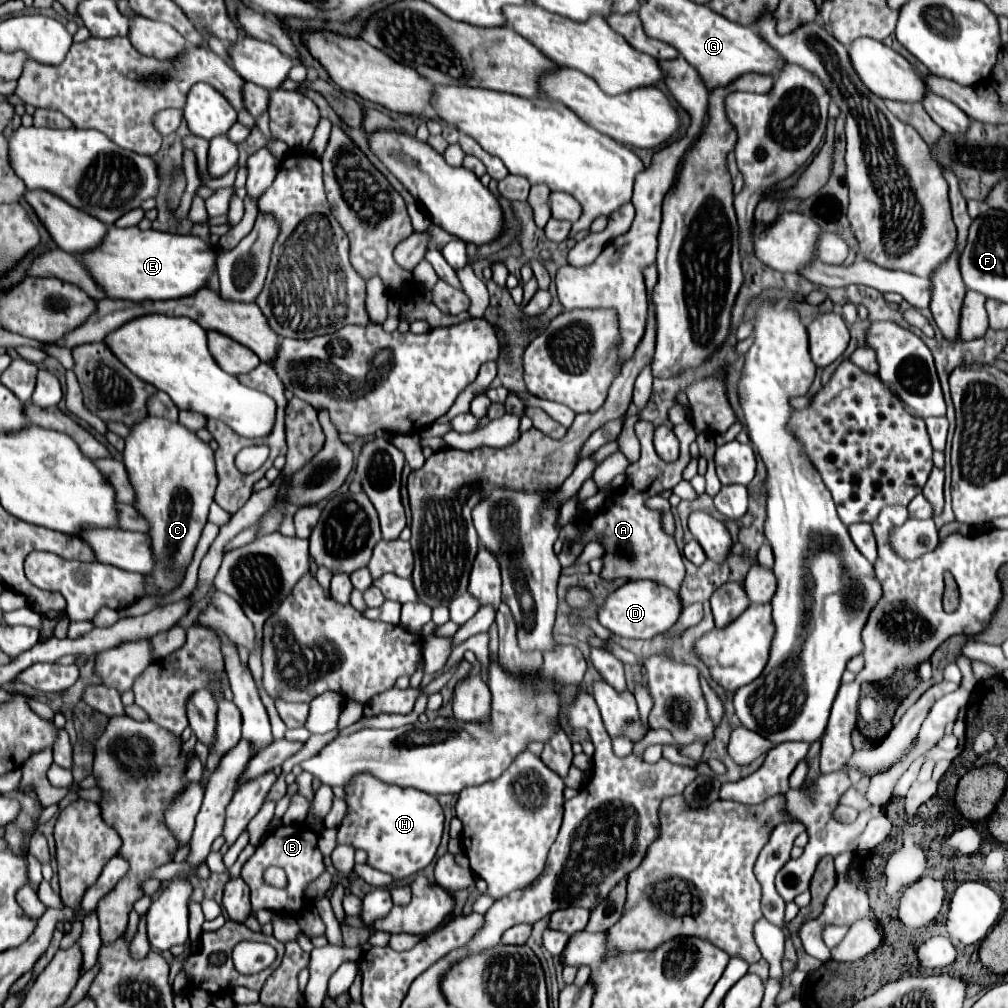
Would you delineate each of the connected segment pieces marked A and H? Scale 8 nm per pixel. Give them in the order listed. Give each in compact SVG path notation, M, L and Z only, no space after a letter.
M637 421L635 423L635 433L641 441L641 459L633 465L627 467L625 471L625 485L619 489L619 493L613 493L611 499L605 501L605 509L599 511L599 513L591 513L591 515L585 515L577 521L577 525L581 527L581 535L577 537L579 543L587 545L591 541L597 541L603 549L605 549L605 555L601 557L603 559L603 569L601 569L601 577L603 579L629 579L629 581L637 581L637 579L649 579L649 581L655 581L659 585L665 585L669 587L671 591L675 591L679 595L679 589L681 589L681 583L685 579L685 565L683 565L683 559L679 555L679 549L675 545L675 539L665 535L663 529L661 529L661 513L659 511L653 511L645 505L645 501L653 495L659 495L661 491L665 489L673 489L679 481L681 481L681 473L683 469L687 467L689 463L689 445L691 441L695 441L695 429L691 423L683 423L676 425L673 430L680 443L679 459L677 461L663 461L657 453L655 453L655 447L653 447L653 423L649 421Z
M355 777L351 781L351 789L347 791L347 817L343 819L343 825L339 825L337 833L337 843L351 845L355 849L363 849L369 859L367 863L379 871L391 873L393 879L405 879L421 869L425 869L437 853L441 833L443 833L443 811L435 795L421 793L419 789L403 789L403 787L393 787L393 785L383 785L375 781L375 777Z

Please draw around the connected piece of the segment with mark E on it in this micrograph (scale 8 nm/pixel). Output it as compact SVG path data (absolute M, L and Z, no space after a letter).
M115 225L109 227L107 241L103 241L103 249L99 253L81 255L87 265L91 265L91 273L103 281L103 289L111 293L115 299L131 299L131 301L153 301L153 299L179 299L195 295L205 289L217 271L217 251L211 251L211 243L197 235L173 235L163 231L141 231L139 227L119 229Z

